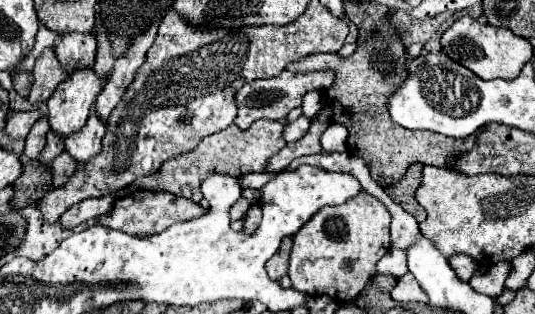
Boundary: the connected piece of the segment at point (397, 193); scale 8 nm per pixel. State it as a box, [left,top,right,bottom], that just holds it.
[388,163,427,224]

